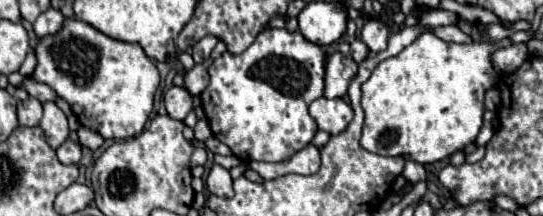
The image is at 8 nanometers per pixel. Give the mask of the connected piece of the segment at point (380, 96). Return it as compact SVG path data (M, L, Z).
M426 32L420 34L398 56L380 62L372 76L362 84L362 108L366 112L362 128L362 148L380 156L402 156L414 162L432 164L452 156L466 144L472 144L482 128L484 94L498 84L498 74L492 66L492 54L508 46L508 40L498 42L470 42L454 44L444 42L438 36Z

